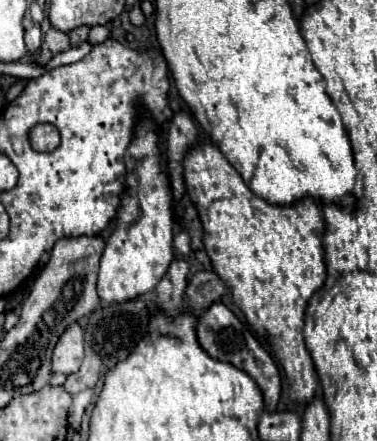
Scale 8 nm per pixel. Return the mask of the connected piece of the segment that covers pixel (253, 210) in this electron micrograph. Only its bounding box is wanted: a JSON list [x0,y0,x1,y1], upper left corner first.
[183,143,327,405]

